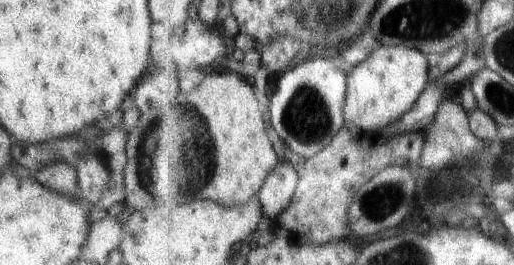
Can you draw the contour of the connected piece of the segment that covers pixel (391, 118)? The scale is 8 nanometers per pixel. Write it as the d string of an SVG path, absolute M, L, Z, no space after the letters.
M406 45L383 46L348 75L348 97L345 119L349 127L378 134L399 123L415 105L432 83L429 56L420 49Z

